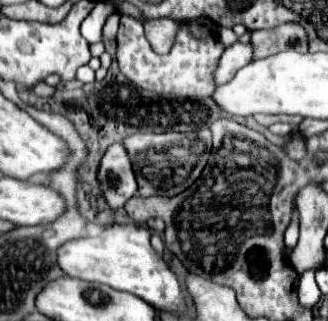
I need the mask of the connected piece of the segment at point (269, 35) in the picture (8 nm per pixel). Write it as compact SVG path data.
M284 23L274 29L254 31L252 45L254 45L254 59L262 59L262 57L268 57L280 51L288 51L288 49L306 53L308 35L304 27L298 27L298 23Z

